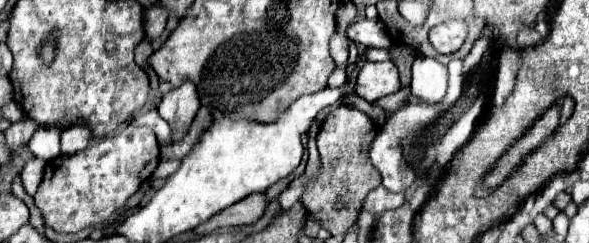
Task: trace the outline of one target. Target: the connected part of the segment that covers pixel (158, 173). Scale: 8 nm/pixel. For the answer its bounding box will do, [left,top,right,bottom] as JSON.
[151,161,179,179]

